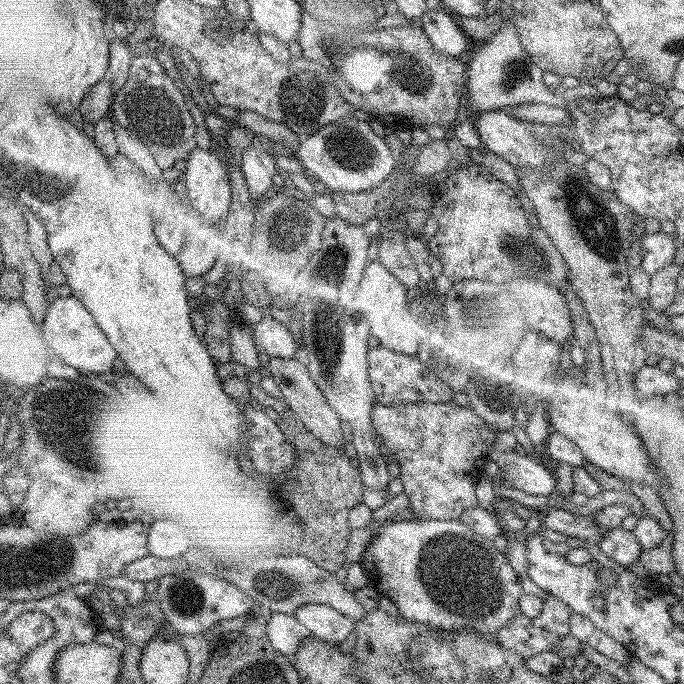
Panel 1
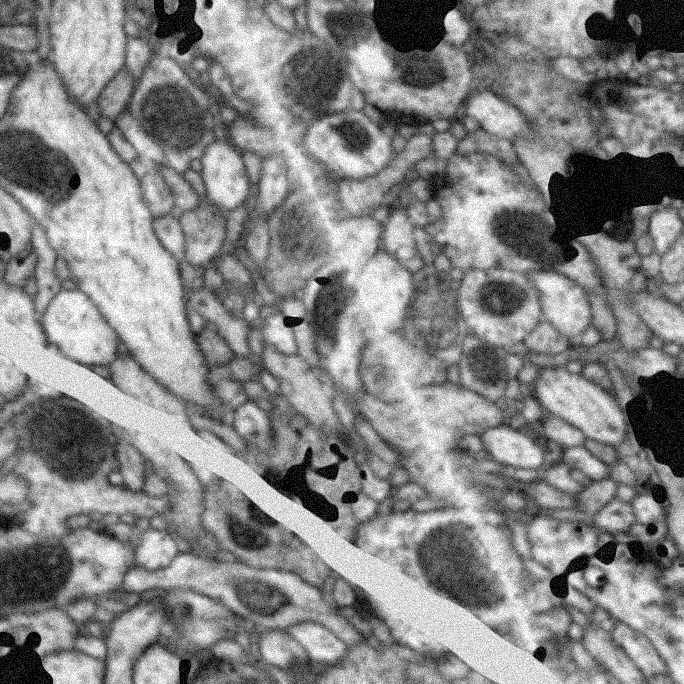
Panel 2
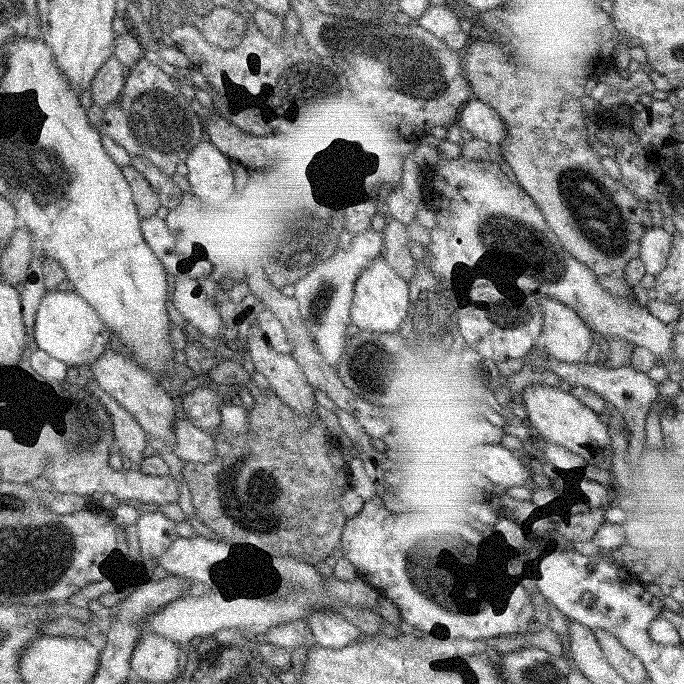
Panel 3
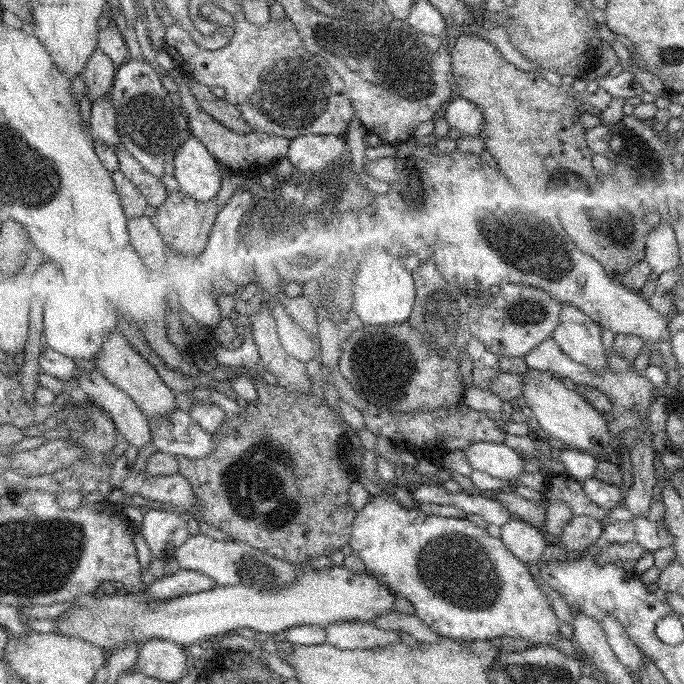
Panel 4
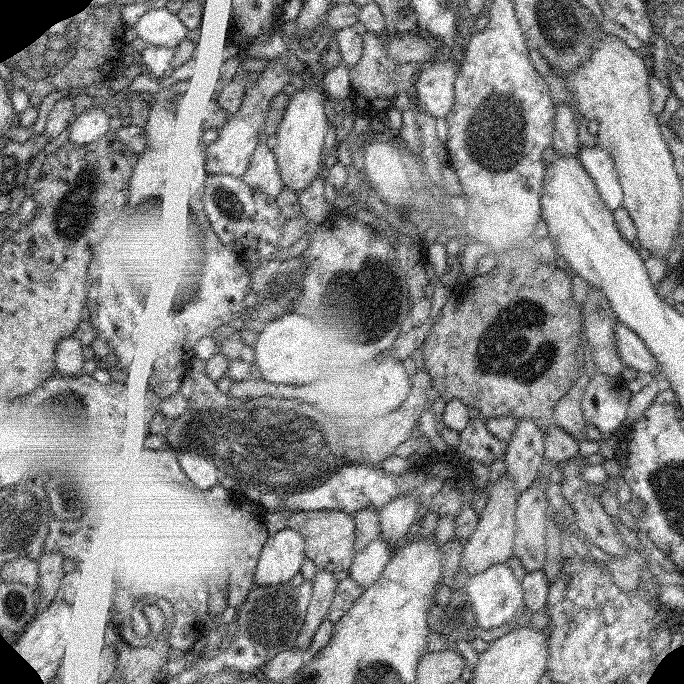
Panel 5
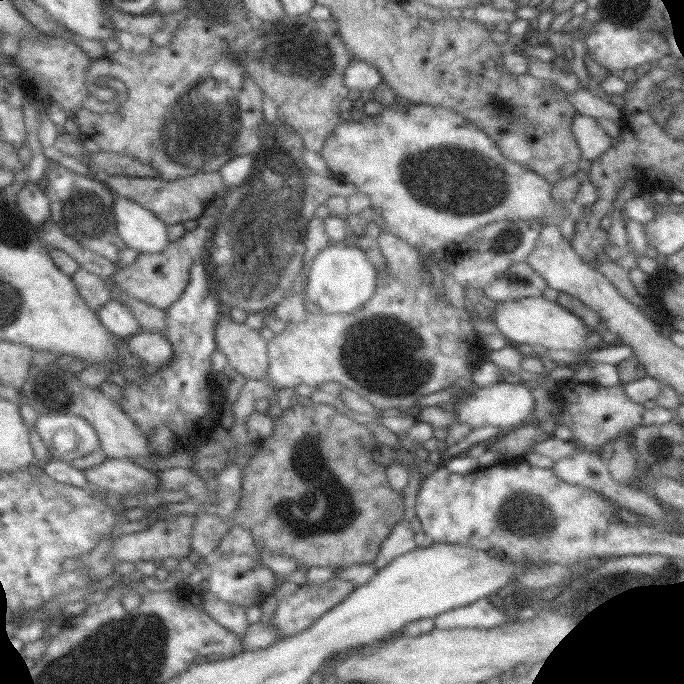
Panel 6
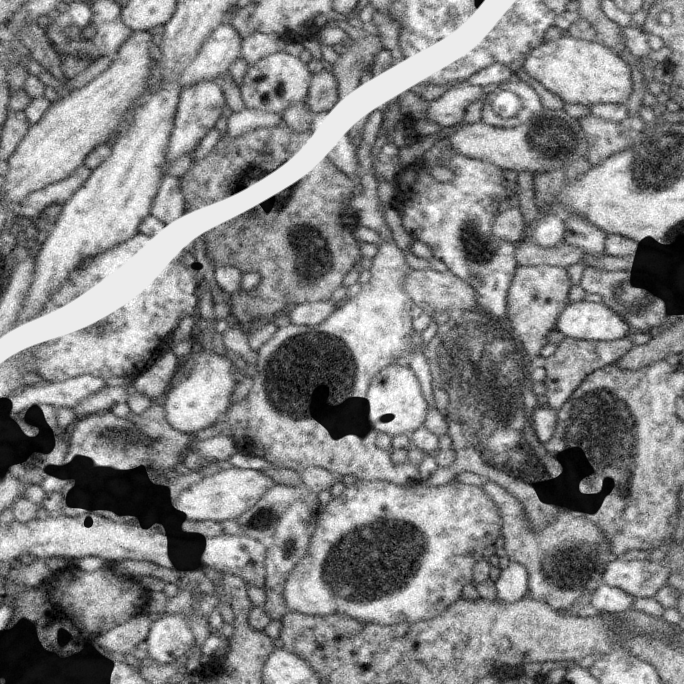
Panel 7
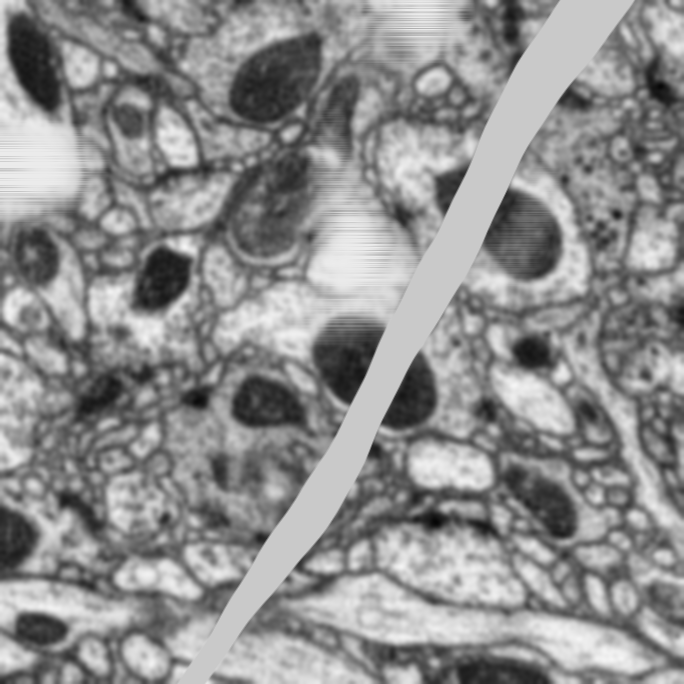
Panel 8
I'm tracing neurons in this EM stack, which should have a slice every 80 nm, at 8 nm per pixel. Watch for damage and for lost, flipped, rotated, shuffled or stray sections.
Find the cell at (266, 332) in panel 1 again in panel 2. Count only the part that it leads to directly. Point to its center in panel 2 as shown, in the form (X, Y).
(276, 331)

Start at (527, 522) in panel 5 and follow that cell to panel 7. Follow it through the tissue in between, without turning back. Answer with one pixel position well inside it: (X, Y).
(451, 107)

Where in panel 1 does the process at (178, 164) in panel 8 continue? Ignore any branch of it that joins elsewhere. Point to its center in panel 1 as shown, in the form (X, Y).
(208, 184)

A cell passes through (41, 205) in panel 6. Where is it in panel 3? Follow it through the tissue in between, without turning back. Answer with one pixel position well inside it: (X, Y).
(115, 125)

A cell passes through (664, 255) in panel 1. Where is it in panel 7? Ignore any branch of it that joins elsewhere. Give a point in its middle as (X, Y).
(287, 673)

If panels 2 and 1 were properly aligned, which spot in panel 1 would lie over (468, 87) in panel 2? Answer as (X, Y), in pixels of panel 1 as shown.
(461, 96)

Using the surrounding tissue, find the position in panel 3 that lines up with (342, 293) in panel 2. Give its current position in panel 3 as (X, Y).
(332, 293)

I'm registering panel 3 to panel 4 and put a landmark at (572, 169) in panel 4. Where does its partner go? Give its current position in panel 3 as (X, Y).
(581, 166)

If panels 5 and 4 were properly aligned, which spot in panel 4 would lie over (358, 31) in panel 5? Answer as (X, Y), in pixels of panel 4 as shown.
(615, 511)

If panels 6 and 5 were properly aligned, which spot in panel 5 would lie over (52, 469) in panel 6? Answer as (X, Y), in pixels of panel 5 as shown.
(533, 610)

